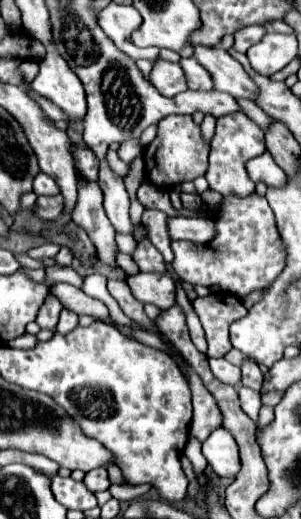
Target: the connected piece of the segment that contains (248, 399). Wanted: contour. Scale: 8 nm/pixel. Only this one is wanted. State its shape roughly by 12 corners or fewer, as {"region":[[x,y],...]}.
{"region":[[240,386],[244,412],[256,422],[260,392]]}

